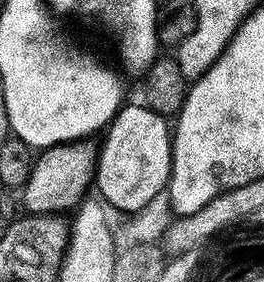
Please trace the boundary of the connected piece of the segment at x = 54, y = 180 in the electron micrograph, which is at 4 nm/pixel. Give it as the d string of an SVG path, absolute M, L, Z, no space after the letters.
M94 139L66 141L41 150L35 156L28 183L20 190L20 205L30 215L62 215L65 209L73 210L87 196L86 188L96 181L99 142Z

